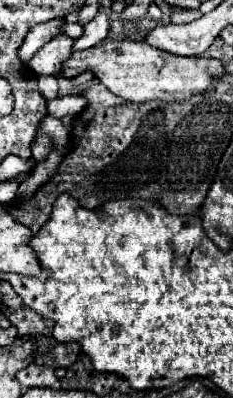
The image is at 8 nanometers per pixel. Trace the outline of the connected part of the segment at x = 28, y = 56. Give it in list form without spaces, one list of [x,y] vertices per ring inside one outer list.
[[[53,19],[53,21],[47,21],[47,23],[41,23],[41,25],[35,25],[33,29],[29,29],[21,49],[19,49],[19,57],[21,61],[29,63],[33,59],[33,55],[47,43],[51,41],[55,35],[61,33],[61,23],[63,19]]]

